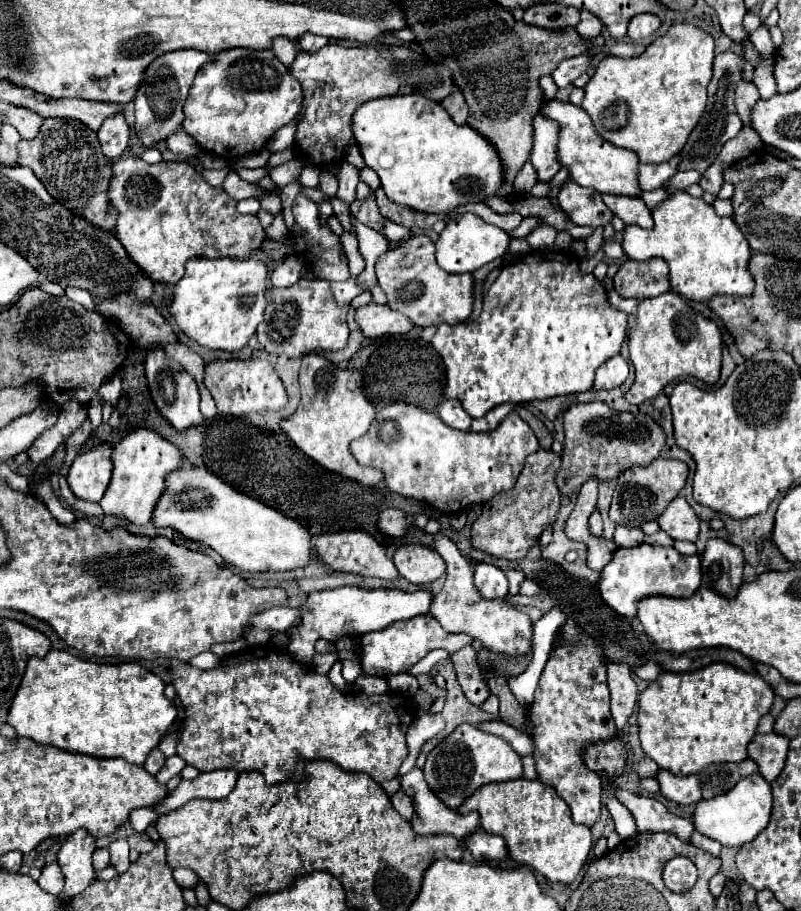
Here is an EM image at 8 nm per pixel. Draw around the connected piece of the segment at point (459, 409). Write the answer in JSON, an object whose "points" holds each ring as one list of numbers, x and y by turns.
{"points":[[447,399,439,405,439,417,453,429,459,429,459,431,469,431,469,425,471,425,471,417,469,413,465,413,461,401,457,399]]}

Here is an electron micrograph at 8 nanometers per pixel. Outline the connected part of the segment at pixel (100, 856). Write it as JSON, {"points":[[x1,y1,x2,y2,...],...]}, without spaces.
{"points":[[97,849,93,853,93,869,99,873,105,867,109,867,109,851,107,849]]}

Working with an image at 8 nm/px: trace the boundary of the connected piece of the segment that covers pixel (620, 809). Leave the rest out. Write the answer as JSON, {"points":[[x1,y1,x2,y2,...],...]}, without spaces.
{"points":[[613,795,607,799,607,809,609,809,609,813,611,813,613,821,615,821,615,831,617,831,617,835,621,839,629,839,629,837,637,835,637,823,635,823,633,815]]}

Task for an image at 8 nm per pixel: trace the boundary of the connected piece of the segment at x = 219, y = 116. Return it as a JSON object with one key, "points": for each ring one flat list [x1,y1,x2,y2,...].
{"points":[[225,49,197,71,185,101,183,129,203,151,233,159,261,151,275,131,297,117,301,101,301,85,269,49]]}

